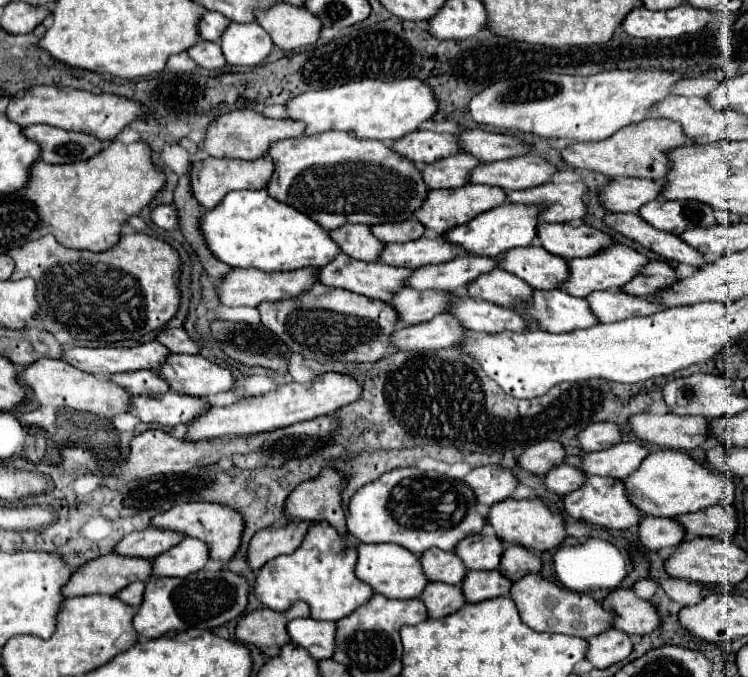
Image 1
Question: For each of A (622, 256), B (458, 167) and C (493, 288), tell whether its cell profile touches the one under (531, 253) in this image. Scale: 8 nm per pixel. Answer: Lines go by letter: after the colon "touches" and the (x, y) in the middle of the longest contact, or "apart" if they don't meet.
A: touches (568, 274)
B: apart
C: touches (515, 275)

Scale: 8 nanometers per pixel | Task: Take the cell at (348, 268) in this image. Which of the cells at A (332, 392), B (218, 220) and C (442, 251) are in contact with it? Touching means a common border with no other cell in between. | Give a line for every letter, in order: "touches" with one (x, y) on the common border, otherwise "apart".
A: apart
B: touches (329, 261)
C: touches (394, 266)

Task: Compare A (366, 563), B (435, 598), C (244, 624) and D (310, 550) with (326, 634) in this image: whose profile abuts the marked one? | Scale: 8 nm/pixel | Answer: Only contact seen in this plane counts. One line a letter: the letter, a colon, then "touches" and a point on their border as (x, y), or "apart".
A: apart
B: apart
C: touches (291, 621)
D: touches (322, 619)

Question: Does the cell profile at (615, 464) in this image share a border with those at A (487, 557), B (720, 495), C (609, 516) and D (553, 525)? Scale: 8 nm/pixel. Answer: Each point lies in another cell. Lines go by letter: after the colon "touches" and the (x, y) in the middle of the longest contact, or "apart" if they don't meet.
A: apart
B: touches (638, 466)
C: touches (606, 476)
D: apart

